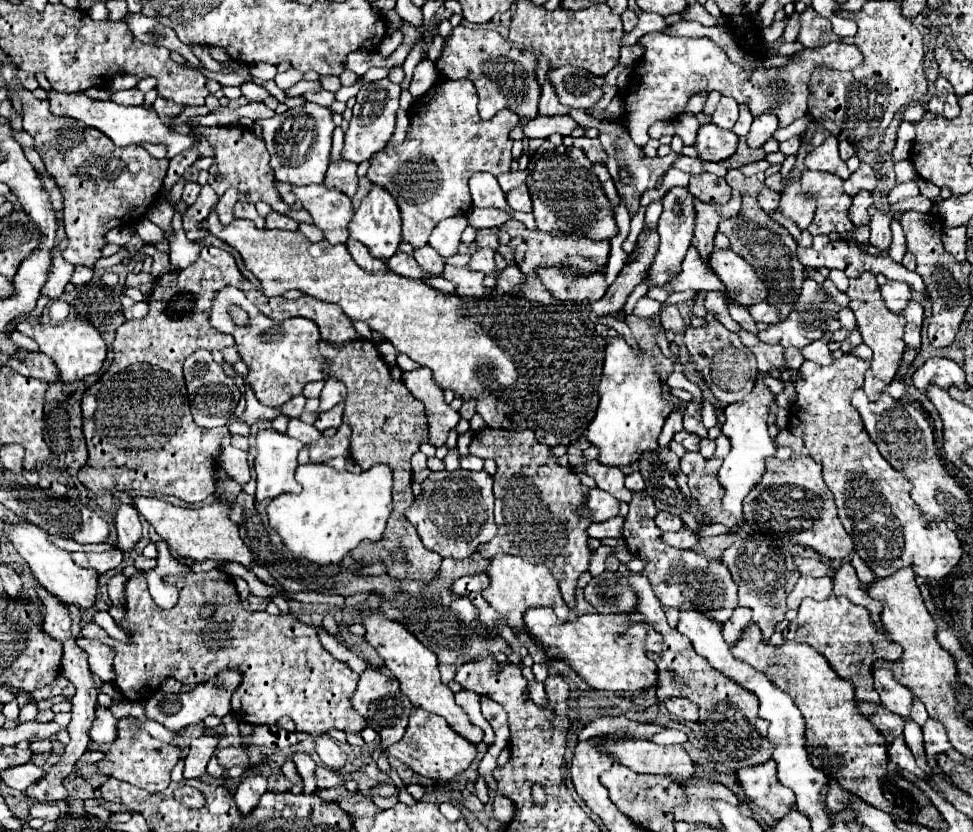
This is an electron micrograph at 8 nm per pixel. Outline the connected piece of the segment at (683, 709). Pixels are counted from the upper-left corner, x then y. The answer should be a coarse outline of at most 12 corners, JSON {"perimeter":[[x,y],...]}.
{"perimeter":[[686,698],[664,704],[678,720],[698,720],[698,706]]}

